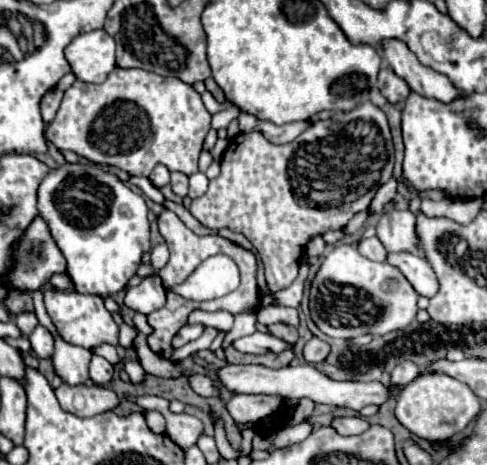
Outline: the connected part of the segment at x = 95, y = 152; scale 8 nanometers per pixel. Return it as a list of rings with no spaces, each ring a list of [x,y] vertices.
[[[115,67],[105,83],[91,85],[75,81],[61,101],[55,119],[47,125],[45,137],[59,149],[75,151],[77,155],[103,165],[113,165],[129,175],[147,177],[157,163],[163,163],[169,171],[191,175],[197,171],[203,139],[211,129],[211,115],[203,107],[201,95],[187,83],[173,77],[159,77],[141,69]]]

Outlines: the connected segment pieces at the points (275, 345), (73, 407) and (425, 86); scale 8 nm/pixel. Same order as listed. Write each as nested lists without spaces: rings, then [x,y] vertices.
[[[253,333],[249,337],[241,337],[233,343],[233,347],[241,353],[253,353],[253,355],[263,355],[263,353],[281,353],[289,349],[291,345],[279,337],[267,335],[267,333]]]
[[[61,383],[55,389],[61,407],[79,417],[93,417],[119,407],[119,397],[101,385],[67,385]]]
[[[391,39],[389,43],[383,43],[381,47],[385,59],[389,61],[391,69],[407,81],[413,93],[421,97],[433,97],[441,103],[453,103],[455,99],[467,97],[449,77],[425,67],[419,63],[419,59],[409,51],[409,47],[397,39]]]

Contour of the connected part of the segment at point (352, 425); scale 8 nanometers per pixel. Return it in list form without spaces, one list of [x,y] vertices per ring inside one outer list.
[[[341,417],[341,419],[335,419],[333,421],[333,427],[335,427],[335,431],[339,435],[351,437],[351,435],[365,433],[369,429],[369,423],[363,417]]]

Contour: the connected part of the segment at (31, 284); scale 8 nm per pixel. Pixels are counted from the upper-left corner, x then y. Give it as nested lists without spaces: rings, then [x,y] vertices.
[[[41,217],[33,219],[25,239],[17,243],[17,283],[25,291],[35,291],[43,287],[53,273],[65,271],[65,257],[57,251],[53,239],[49,239],[49,229]]]

